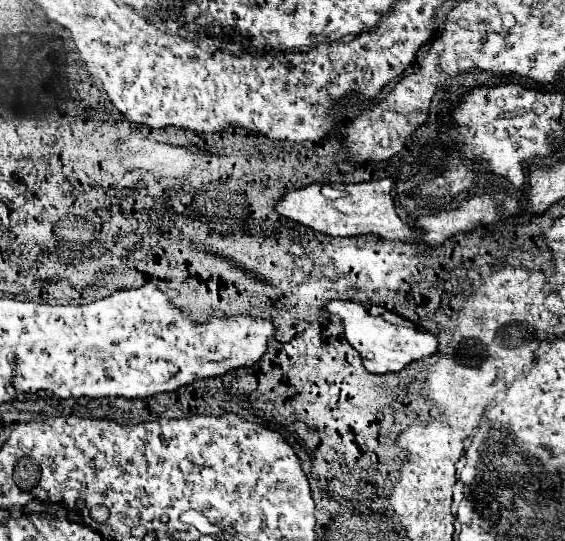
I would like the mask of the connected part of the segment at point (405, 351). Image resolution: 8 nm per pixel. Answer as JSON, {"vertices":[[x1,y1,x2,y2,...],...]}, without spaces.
{"vertices":[[332,301,326,305,326,311,336,313,344,321,348,343,360,353,364,367,372,373,396,373,412,361,430,357,438,351,438,341,432,333,420,329,414,323,396,325,384,317,386,311,380,307,354,305,352,301]]}

